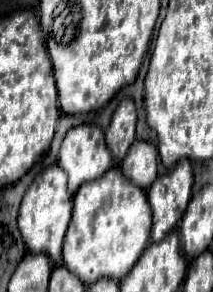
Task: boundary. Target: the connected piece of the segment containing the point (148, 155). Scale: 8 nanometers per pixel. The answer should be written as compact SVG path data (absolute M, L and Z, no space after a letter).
M135 141L129 147L129 153L119 163L123 175L139 185L141 189L149 189L157 177L157 149L151 141Z

